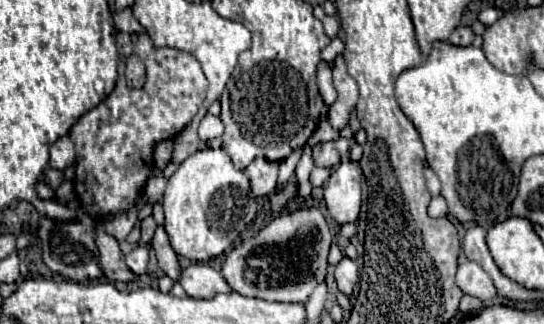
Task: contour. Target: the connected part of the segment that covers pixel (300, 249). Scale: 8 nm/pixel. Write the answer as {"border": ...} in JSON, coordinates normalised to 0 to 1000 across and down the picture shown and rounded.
{"border":[[[563,636],[522,648],[500,673],[471,728],[434,759],[408,815],[423,889],[445,914],[471,914],[496,932],[563,932],[577,889],[599,864],[610,722],[588,642]]]}

